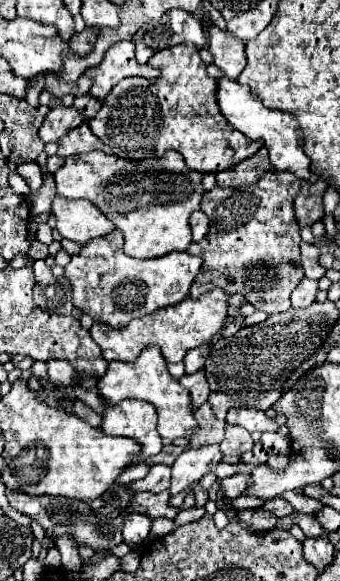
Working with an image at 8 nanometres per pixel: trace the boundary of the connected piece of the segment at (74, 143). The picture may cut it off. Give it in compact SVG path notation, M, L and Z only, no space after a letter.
M81 124L81 126L69 130L69 134L65 134L65 138L61 138L57 156L67 158L67 156L73 156L73 154L101 150L103 146L105 144L91 132L91 128L87 124Z

